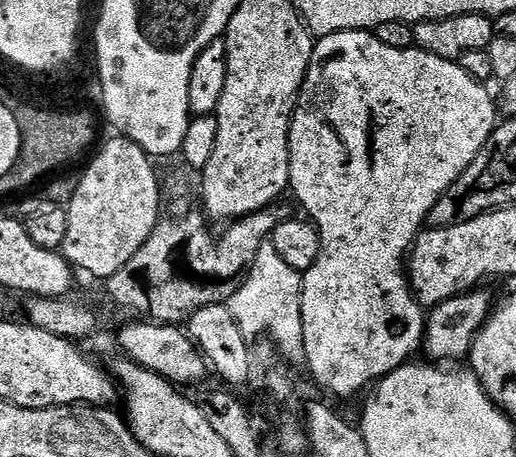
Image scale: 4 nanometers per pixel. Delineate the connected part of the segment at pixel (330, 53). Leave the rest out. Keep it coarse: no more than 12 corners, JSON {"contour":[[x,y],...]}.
{"contour":[[320,38],[291,193],[349,269],[303,274],[304,364],[406,364],[407,258],[499,124],[460,63]]}

